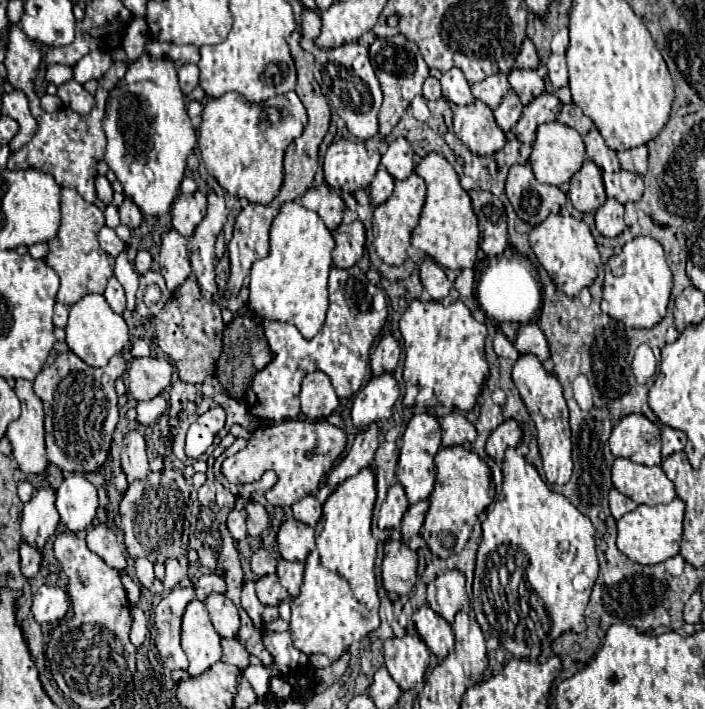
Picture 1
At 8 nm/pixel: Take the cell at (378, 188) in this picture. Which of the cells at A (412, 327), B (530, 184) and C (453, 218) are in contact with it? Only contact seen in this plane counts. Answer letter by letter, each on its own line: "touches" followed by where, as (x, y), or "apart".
A: apart
B: apart
C: apart

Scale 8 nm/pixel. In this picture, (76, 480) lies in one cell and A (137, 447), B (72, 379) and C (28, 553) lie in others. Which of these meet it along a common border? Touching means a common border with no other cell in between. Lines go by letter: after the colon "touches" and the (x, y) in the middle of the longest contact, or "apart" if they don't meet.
A: apart
B: touches (74, 473)
C: apart

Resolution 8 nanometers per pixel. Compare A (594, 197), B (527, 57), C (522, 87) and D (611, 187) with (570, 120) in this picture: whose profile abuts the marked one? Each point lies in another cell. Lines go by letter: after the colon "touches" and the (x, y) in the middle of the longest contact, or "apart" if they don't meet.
A: apart
B: apart
C: apart
D: apart

